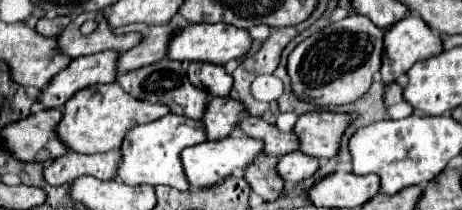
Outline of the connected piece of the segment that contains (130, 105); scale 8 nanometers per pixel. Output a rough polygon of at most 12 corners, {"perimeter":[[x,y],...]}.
{"perimeter":[[117,83],[81,89],[55,133],[71,151],[119,149],[169,113]]}

